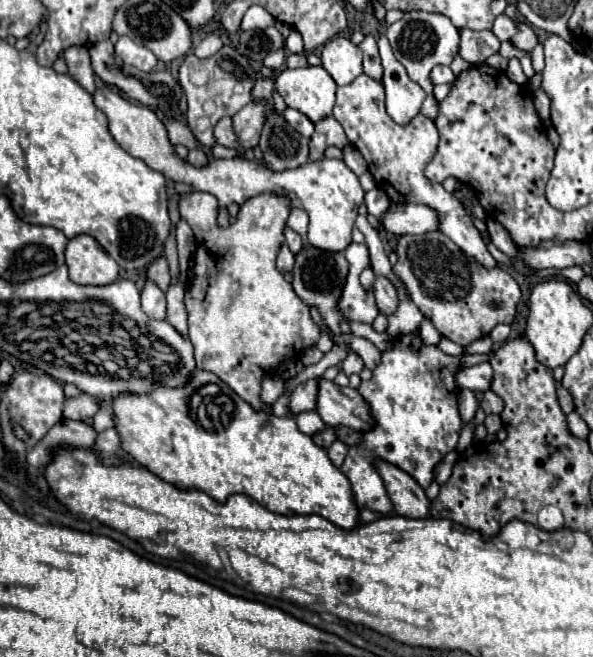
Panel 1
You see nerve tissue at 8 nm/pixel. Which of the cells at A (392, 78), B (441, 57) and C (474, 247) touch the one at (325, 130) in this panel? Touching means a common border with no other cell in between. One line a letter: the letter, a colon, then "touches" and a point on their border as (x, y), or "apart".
A: apart
B: apart
C: touches (342, 128)

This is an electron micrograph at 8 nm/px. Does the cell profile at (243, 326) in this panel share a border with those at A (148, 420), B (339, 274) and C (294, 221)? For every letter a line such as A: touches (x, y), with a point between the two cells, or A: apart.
A: touches (229, 386)
B: touches (298, 295)
C: touches (288, 216)

